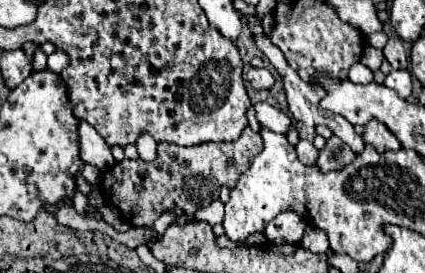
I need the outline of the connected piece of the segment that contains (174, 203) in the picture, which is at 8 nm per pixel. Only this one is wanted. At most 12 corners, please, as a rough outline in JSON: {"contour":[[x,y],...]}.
{"contour":[[161,142],[153,162],[125,158],[101,190],[131,226],[165,210],[187,224],[235,188],[261,148]]}

